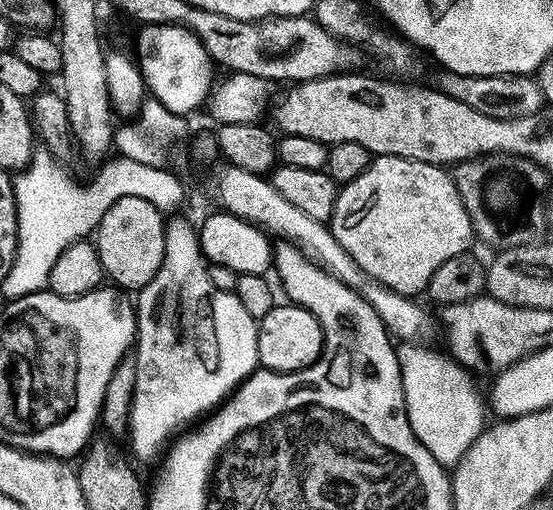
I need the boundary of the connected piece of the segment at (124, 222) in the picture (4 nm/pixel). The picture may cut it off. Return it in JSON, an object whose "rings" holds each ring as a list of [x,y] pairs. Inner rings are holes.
{"rings":[[[121,197],[105,212],[94,242],[104,272],[115,286],[139,291],[157,275],[165,252],[165,222],[163,212],[141,197]]]}

